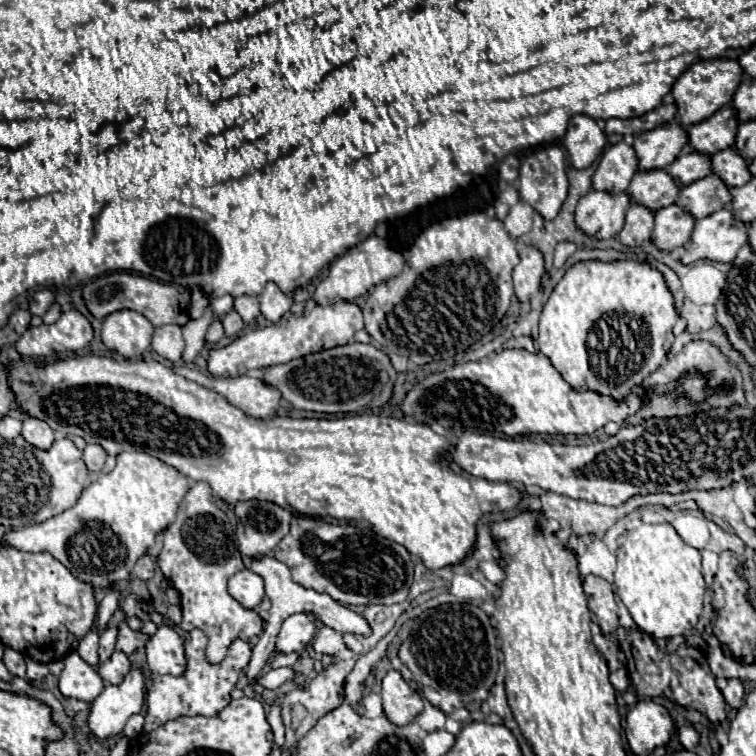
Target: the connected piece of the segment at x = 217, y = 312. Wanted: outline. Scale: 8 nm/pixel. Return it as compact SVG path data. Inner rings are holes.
M222 296L222 298L216 298L212 300L212 308L214 308L214 316L220 318L224 314L228 314L234 306L234 298L232 296Z

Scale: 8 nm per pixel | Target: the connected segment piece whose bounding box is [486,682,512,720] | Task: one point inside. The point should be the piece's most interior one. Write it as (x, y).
(496, 699)

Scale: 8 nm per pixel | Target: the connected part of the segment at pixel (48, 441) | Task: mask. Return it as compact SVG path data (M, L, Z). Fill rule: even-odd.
M34 418L24 420L22 436L28 444L32 444L40 450L48 450L54 442L54 430L44 420L34 420Z

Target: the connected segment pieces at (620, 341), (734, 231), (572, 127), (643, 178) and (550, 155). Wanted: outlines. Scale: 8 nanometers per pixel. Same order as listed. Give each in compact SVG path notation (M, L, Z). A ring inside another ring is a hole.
M598 260L578 262L566 270L564 278L556 284L542 308L538 348L550 358L552 366L574 390L592 390L602 396L622 400L664 362L674 342L672 326L676 318L678 314L674 310L672 292L656 268L634 260L618 260L612 264Z
M722 208L712 216L696 220L690 234L690 248L684 250L680 262L692 264L704 258L712 262L732 262L746 242L746 224L736 220L730 208Z
M578 114L570 120L568 132L562 142L570 166L578 170L590 166L602 154L604 144L606 144L604 130L598 126L596 120L584 114Z
M666 170L636 172L634 180L630 182L630 188L626 190L626 194L630 196L630 202L642 204L652 212L674 204L678 198L678 192L680 188L674 184L672 176Z
M544 146L528 154L520 166L520 178L518 178L518 194L520 200L532 206L544 220L552 220L558 212L562 202L568 194L568 180L566 180L566 154L560 146Z

